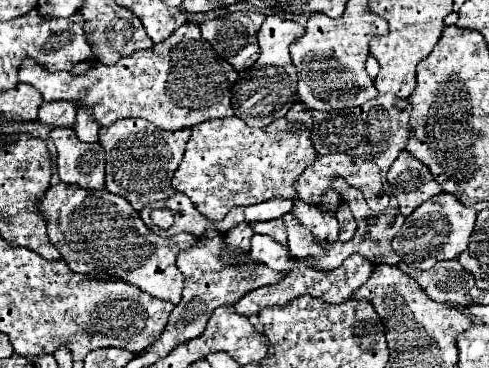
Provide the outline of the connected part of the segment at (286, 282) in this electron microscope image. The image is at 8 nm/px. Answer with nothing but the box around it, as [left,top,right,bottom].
[235,253,375,315]

